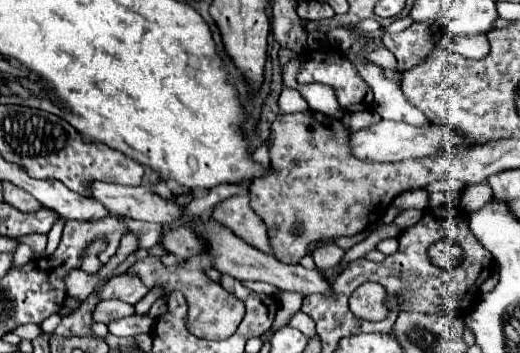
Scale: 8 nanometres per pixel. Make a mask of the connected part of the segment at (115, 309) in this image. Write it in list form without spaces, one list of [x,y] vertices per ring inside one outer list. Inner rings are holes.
[[[103,300],[95,308],[95,320],[107,324],[109,320],[115,320],[115,318],[133,316],[133,312],[135,312],[135,308],[129,304],[121,304],[117,300]]]

